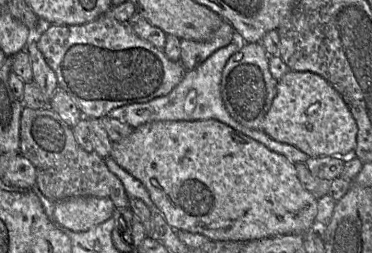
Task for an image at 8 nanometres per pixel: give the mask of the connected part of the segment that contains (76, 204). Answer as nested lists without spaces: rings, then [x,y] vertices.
[[[73,197],[54,202],[54,217],[73,232],[84,232],[107,221],[116,207],[109,198]]]

